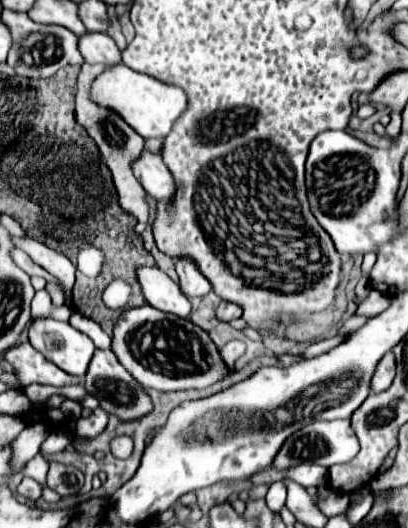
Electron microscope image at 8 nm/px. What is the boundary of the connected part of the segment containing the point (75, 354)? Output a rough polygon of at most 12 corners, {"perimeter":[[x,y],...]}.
{"perimeter":[[34,320],[30,344],[84,376],[94,342],[68,322]]}

